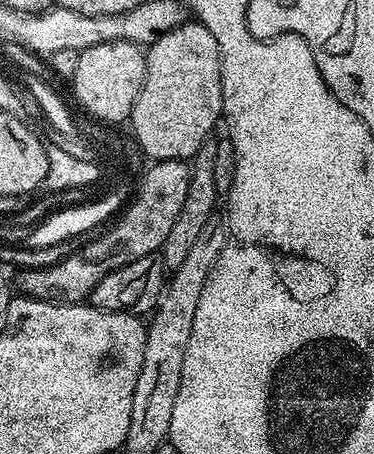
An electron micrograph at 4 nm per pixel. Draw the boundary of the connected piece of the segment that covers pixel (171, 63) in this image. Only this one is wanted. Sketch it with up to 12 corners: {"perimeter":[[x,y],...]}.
{"perimeter":[[197,19],[145,50],[128,121],[151,162],[193,159],[222,117]]}

